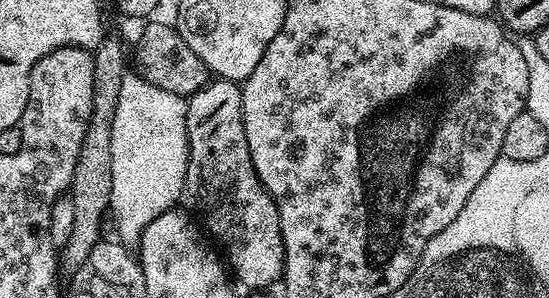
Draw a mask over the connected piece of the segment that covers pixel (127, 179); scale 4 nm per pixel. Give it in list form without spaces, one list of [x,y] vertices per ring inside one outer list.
[[[128,73],[121,81],[121,97],[117,97],[117,113],[113,113],[113,125],[111,126],[111,148],[113,149],[113,193],[111,194],[110,214],[115,214],[115,231],[118,242],[132,249],[138,248],[142,231],[155,217],[174,208],[184,194],[183,182],[187,176],[187,99],[177,93],[169,93],[169,89],[157,89],[157,85],[149,85],[139,75]]]

